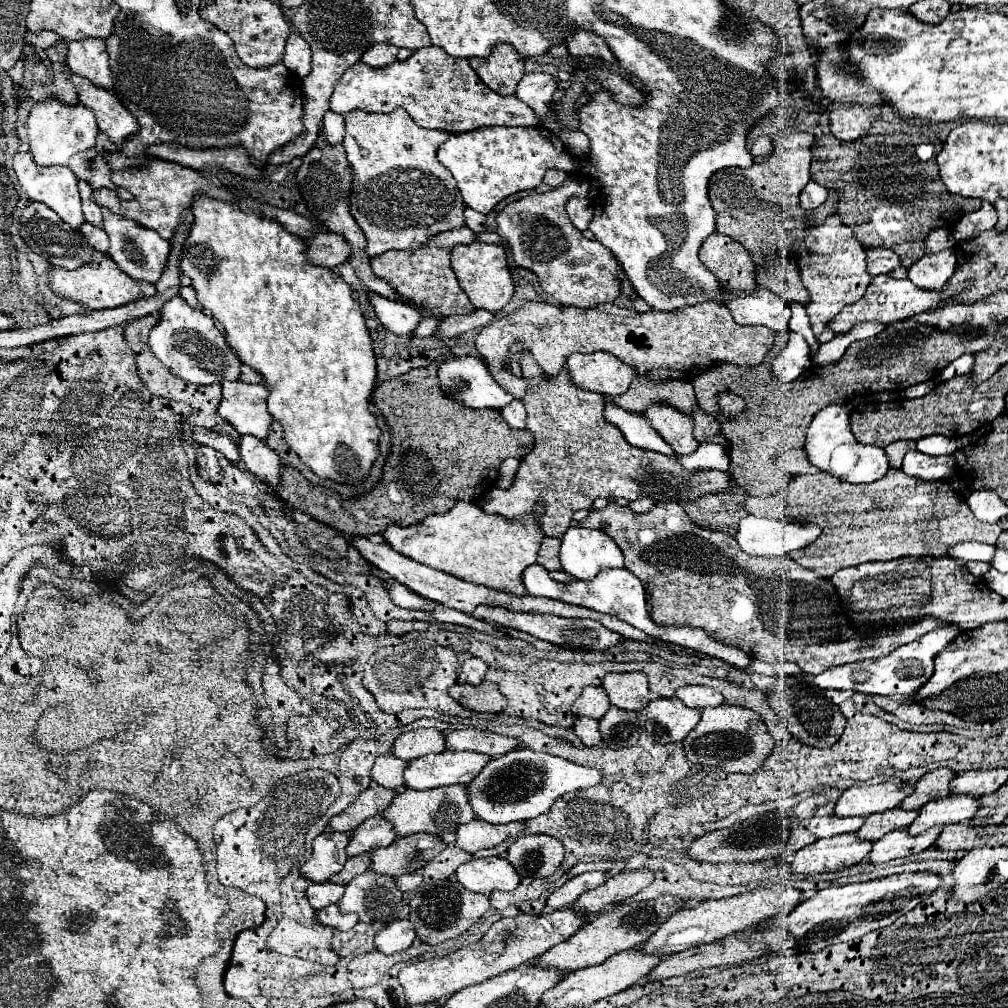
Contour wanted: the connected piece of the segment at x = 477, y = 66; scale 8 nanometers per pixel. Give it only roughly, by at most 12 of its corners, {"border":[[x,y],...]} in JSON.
{"border":[[510,44],[470,66],[488,88],[514,94],[524,60]]}

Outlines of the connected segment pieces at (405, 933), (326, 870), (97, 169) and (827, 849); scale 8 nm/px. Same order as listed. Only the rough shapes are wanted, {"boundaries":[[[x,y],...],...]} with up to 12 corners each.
{"boundaries":[[[396,920],[376,934],[382,954],[410,948],[416,940],[410,920]],[[322,832],[300,872],[326,882],[346,862],[350,836]],[[94,158],[88,182],[94,188],[110,186],[110,168],[104,158]],[[820,838],[788,858],[792,874],[840,872],[872,842]]]}

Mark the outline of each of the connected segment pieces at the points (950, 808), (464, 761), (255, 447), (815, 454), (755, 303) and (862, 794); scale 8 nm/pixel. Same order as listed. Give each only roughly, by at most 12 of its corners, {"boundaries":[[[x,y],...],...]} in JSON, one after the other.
{"boundaries":[[[972,796],[926,802],[906,830],[966,824],[978,808]],[[426,754],[408,762],[404,786],[468,784],[490,756]],[[242,436],[246,470],[276,492],[282,468],[264,440]],[[830,404],[806,428],[804,450],[846,482],[886,474],[882,448],[858,444],[850,404]],[[770,290],[730,300],[740,326],[788,330],[790,306]],[[902,780],[850,788],[836,816],[870,816],[896,808],[912,786]]]}

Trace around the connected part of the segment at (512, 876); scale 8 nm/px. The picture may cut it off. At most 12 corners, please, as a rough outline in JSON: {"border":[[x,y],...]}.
{"border":[[478,858],[456,870],[480,894],[514,890],[520,882],[506,858]]}

